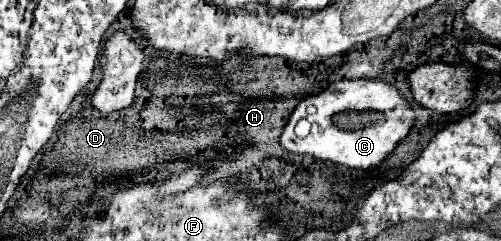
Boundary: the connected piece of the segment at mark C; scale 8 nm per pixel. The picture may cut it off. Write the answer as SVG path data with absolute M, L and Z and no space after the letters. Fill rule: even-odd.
M341 80L331 84L327 90L323 90L321 94L315 96L307 96L299 102L299 106L293 110L283 134L281 134L281 146L293 154L309 154L315 158L323 158L323 160L331 160L349 168L357 168L357 170L373 170L377 166L381 166L389 154L397 148L397 144L409 136L411 128L415 126L417 116L411 110L409 102L399 94L399 90L385 82L385 80ZM305 118L311 122L311 132L305 138L295 136L293 128L295 124Z

